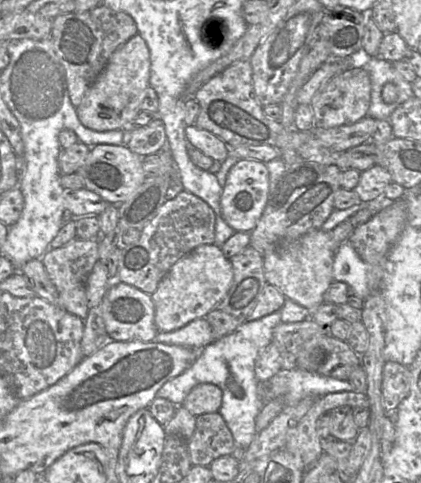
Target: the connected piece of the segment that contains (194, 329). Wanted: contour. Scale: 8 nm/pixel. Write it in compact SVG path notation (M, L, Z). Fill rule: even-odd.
M199 318L178 330L158 332L152 342L203 349L214 341L211 326L205 318Z

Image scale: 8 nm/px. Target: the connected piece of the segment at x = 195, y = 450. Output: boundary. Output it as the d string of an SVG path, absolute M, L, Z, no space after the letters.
M219 412L196 416L195 431L187 441L192 465L209 466L215 459L231 455L235 449L235 441L230 429Z

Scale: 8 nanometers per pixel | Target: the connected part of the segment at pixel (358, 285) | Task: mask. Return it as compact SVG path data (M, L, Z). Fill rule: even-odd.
M348 239L335 251L333 279L348 284L353 290L353 294L363 300L368 296L366 263L361 259Z

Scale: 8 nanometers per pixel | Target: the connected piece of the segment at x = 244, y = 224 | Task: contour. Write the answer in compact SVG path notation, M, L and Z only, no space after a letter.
M240 159L229 171L220 205L225 222L236 232L250 233L257 225L270 192L269 170L258 160Z

